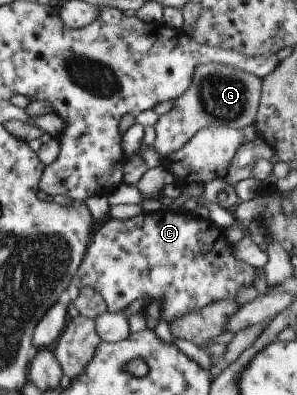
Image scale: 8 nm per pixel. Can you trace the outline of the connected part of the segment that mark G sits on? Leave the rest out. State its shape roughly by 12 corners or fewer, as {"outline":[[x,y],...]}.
{"outline":[[202,64],[154,125],[166,164],[208,126],[256,127],[263,79]]}

